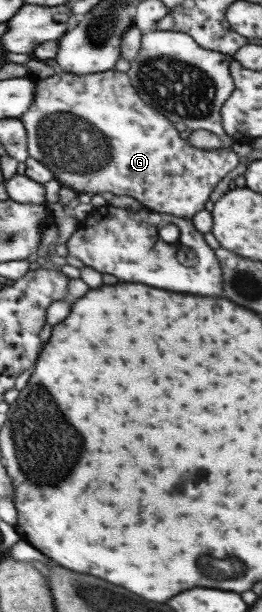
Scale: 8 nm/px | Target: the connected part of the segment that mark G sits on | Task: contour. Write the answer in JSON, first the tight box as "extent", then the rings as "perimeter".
{"extent":[20,68,239,219],"perimeter":[[[115,68],[81,76],[58,70],[41,80],[37,84],[37,98],[20,119],[26,129],[29,157],[44,164],[62,186],[79,194],[112,192],[117,196],[135,198],[147,210],[192,219],[196,212],[205,209],[209,194],[219,180],[239,164],[239,155],[231,148],[194,148],[187,139],[179,137],[180,132],[173,122],[139,98],[131,84],[129,75]]]}

